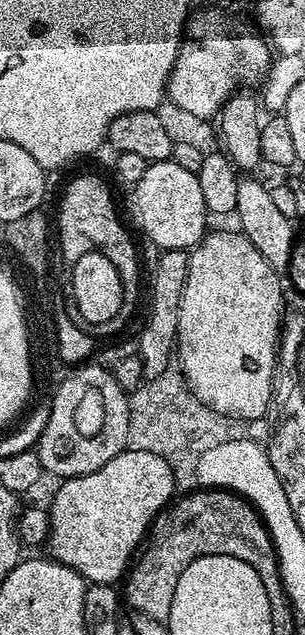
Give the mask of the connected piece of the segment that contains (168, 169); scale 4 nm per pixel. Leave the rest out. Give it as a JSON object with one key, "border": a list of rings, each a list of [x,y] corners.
{"border":[[[157,160],[148,163],[141,182],[133,189],[135,220],[139,228],[156,244],[156,249],[181,248],[190,250],[203,239],[209,228],[209,213],[201,194],[201,182],[196,173],[177,166],[177,162]]]}

